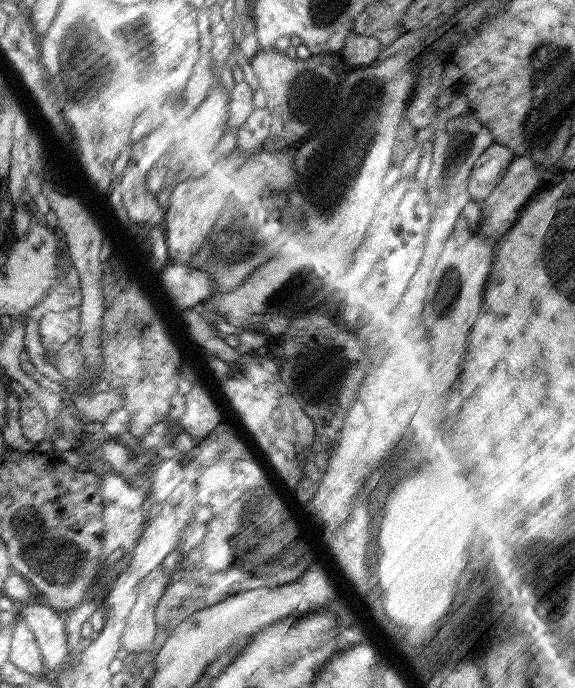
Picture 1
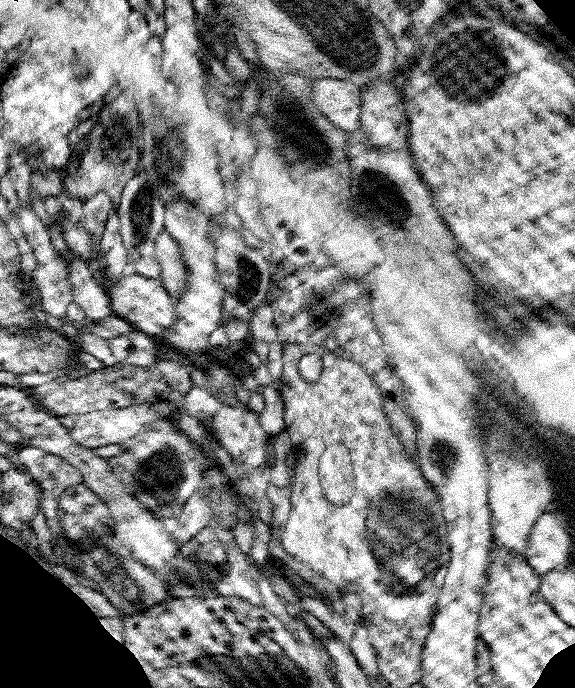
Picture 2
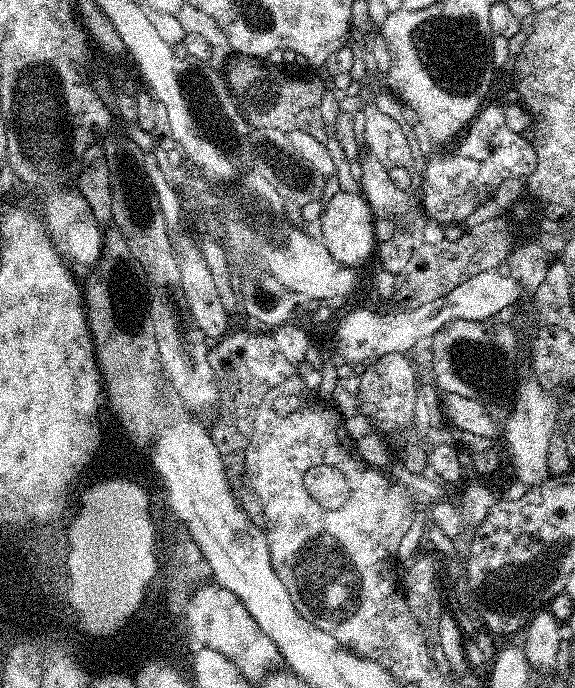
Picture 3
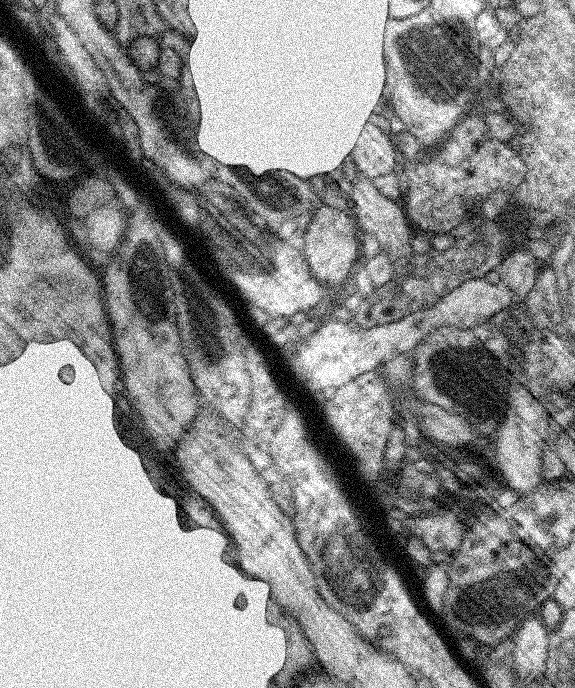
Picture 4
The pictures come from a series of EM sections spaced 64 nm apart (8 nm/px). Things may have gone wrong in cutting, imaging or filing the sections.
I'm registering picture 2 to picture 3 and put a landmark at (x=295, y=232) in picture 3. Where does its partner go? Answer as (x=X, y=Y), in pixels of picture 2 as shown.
(x=182, y=267)

